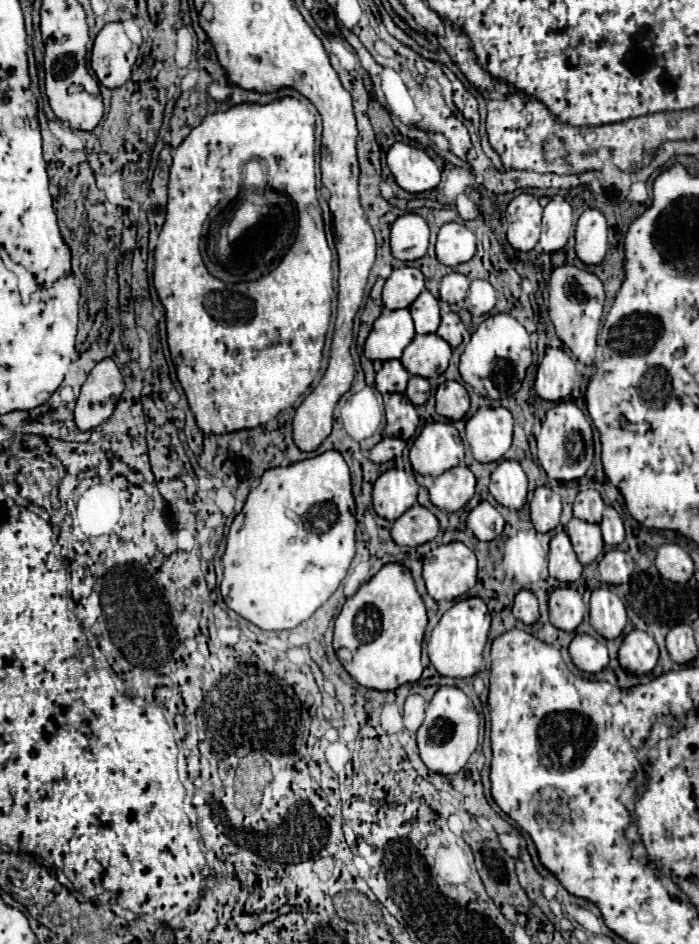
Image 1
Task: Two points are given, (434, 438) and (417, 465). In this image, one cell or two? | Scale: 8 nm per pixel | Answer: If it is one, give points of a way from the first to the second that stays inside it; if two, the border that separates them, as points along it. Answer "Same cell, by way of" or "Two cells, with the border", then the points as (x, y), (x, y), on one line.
Same cell, by way of (424, 450)

